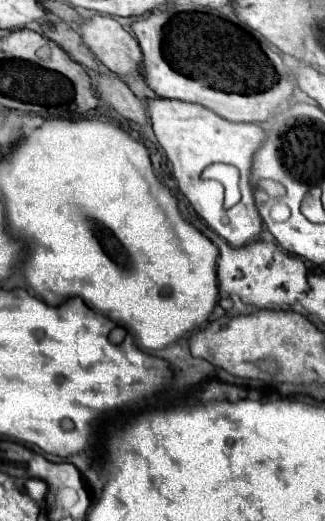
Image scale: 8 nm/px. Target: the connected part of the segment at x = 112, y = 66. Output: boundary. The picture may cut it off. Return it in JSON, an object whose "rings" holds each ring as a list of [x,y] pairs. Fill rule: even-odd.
{"rings":[[[91,16],[79,24],[83,44],[115,74],[141,72],[141,48],[133,34],[111,16]]]}

